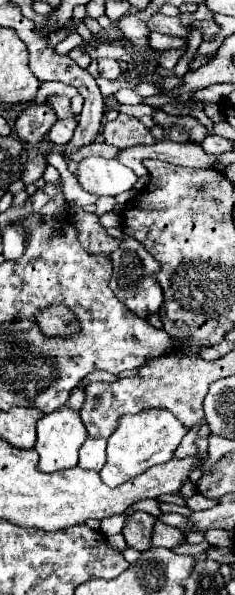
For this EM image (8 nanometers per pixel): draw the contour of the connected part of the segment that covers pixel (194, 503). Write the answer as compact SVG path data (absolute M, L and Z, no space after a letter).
M195 493L193 497L189 497L187 499L187 507L189 509L193 509L193 511L201 511L201 509L211 509L211 507L215 507L219 501L215 501L215 499L207 499L207 497L203 497L201 493Z

